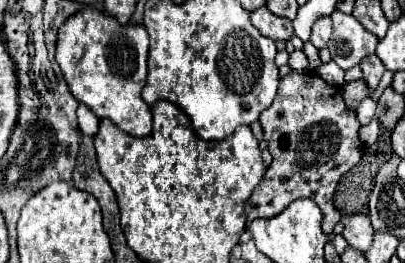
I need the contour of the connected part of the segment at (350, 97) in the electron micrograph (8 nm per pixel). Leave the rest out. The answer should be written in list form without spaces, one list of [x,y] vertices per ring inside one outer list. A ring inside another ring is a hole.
[[[351,81],[351,83],[347,83],[347,85],[343,87],[343,101],[345,101],[347,109],[355,111],[357,105],[359,105],[365,97],[369,97],[369,93],[371,93],[371,89],[365,85],[365,81]]]

